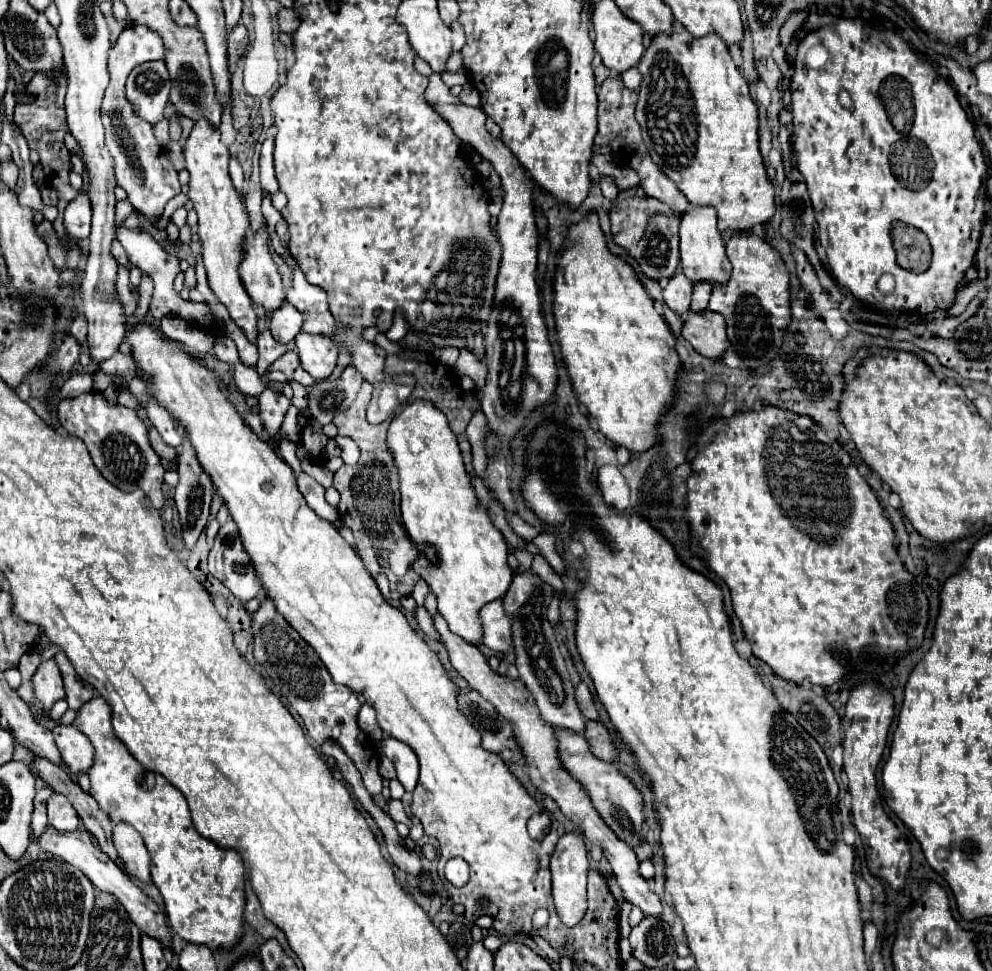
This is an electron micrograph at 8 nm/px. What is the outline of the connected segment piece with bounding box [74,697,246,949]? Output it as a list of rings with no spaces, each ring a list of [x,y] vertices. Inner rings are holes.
[[[102,697],[84,703],[74,725],[96,749],[94,765],[90,767],[90,795],[114,825],[126,823],[144,839],[152,857],[152,881],[164,897],[164,907],[174,933],[190,943],[208,945],[210,949],[232,947],[242,935],[242,913],[246,903],[244,865],[240,855],[234,849],[218,847],[194,829],[184,795],[162,775],[158,777],[146,771],[146,767],[142,767],[116,739],[110,723],[110,705]]]

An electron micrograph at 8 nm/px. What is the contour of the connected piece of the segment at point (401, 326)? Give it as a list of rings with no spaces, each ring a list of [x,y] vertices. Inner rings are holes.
[[[398,311],[396,317],[394,317],[394,321],[392,321],[392,327],[386,331],[386,337],[388,337],[390,341],[398,341],[398,339],[402,339],[404,335],[406,335],[406,319],[404,319],[404,315]]]

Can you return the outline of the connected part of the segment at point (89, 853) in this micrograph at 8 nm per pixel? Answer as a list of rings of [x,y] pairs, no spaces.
[[[48,825],[42,835],[38,835],[38,837],[32,835],[30,839],[32,839],[32,843],[36,843],[36,845],[42,847],[44,851],[52,853],[54,857],[60,857],[60,859],[72,863],[74,867],[78,867],[86,877],[90,877],[90,881],[92,881],[100,891],[110,893],[110,895],[124,907],[124,911],[128,913],[128,917],[140,927],[142,933],[154,937],[156,941],[160,941],[160,943],[164,943],[164,945],[168,945],[168,947],[172,947],[172,943],[170,943],[170,933],[168,933],[168,929],[166,929],[166,921],[164,921],[162,909],[160,909],[106,853],[102,853],[102,849],[92,841],[90,833],[88,833],[86,829],[80,829],[80,831],[74,831],[74,833],[60,833],[60,831],[56,831],[52,825]]]

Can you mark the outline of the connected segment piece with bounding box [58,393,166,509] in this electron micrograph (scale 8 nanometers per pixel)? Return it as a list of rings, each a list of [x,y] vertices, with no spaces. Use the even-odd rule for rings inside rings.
[[[86,393],[76,399],[60,401],[58,419],[60,419],[60,425],[70,435],[76,435],[86,443],[94,459],[94,465],[104,475],[104,479],[108,479],[112,485],[116,485],[122,491],[142,489],[156,509],[164,505],[162,485],[164,485],[166,469],[160,457],[154,453],[154,449],[148,443],[146,423],[136,415],[134,409],[128,409],[124,405],[110,405],[108,401],[104,405],[104,397],[100,393]],[[104,439],[106,439],[106,445],[110,443],[110,451],[106,451],[106,455],[104,455]]]

